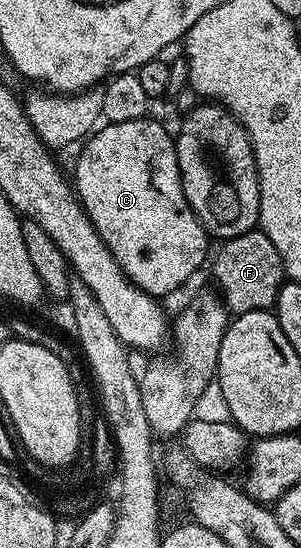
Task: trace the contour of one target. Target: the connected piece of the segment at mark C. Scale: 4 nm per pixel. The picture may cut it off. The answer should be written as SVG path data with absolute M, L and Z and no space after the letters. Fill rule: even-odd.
M145 116L132 123L103 124L77 150L78 162L74 165L74 177L72 173L72 188L100 239L104 239L116 263L120 263L124 275L128 275L128 279L149 297L163 299L176 292L205 261L207 264L208 234L184 195L178 146L171 130L169 133L160 122L150 120Z

